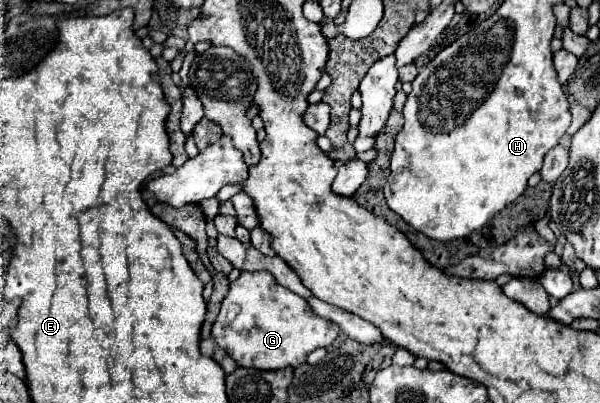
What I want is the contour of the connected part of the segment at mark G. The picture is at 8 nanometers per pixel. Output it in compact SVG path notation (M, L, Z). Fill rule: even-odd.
M241 272L241 276L229 284L229 292L221 302L221 312L213 324L211 334L215 336L217 346L227 350L227 354L243 368L257 368L257 370L281 370L281 368L297 368L305 364L307 356L315 348L327 348L333 344L339 336L339 326L323 320L313 312L313 308L307 304L305 298L289 292L287 288L281 288L277 282L273 282L273 276L269 272Z

